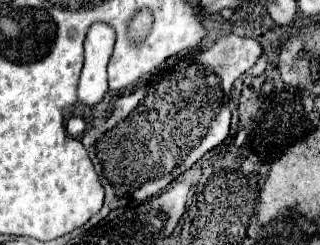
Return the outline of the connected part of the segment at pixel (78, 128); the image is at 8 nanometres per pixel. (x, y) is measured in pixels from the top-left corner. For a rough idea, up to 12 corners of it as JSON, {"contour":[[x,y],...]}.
{"contour":[[71,117],[66,125],[68,133],[82,136],[86,124],[80,117]]}

